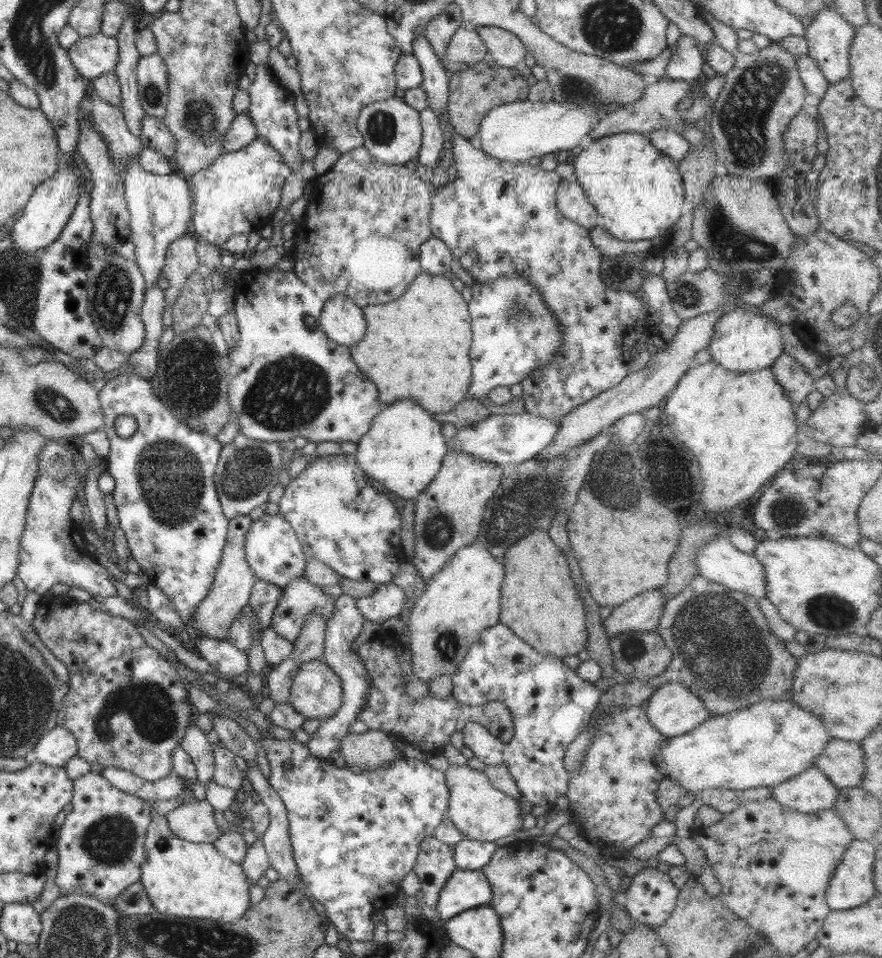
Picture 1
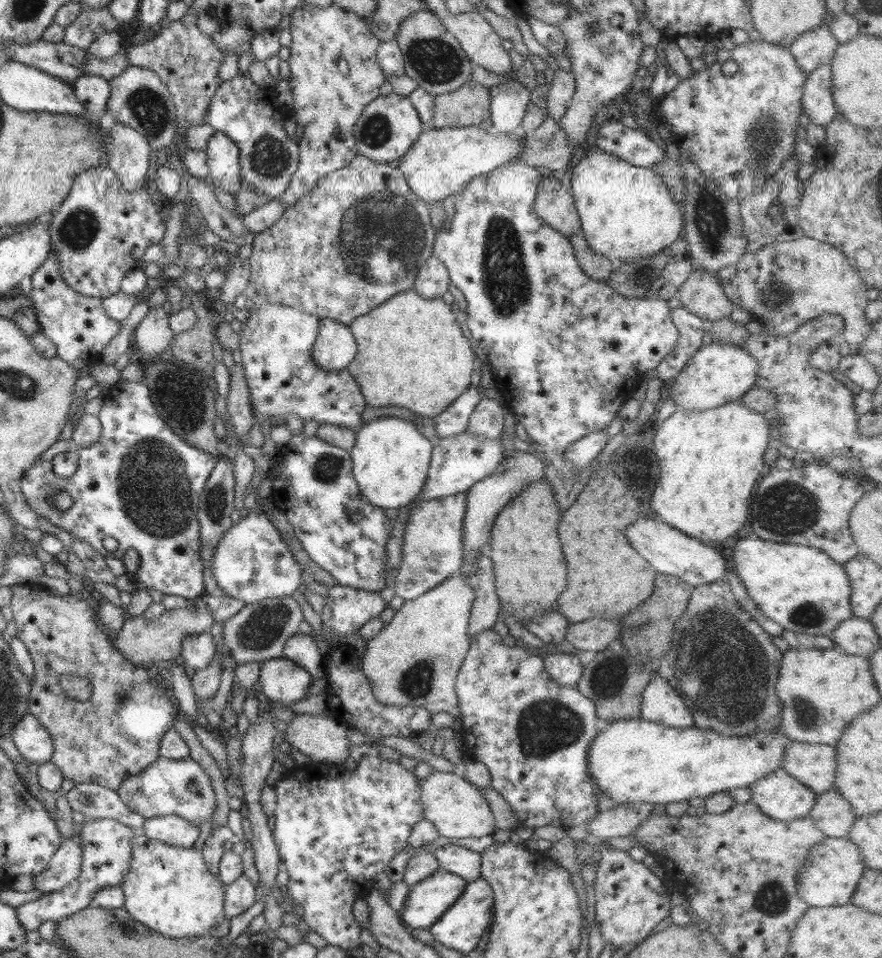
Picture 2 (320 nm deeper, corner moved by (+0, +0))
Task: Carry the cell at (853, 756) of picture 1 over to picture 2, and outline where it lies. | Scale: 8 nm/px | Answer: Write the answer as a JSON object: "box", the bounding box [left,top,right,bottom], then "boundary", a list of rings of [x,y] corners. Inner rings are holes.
{"box":[779,741,835,796],"boundary":[[[792,741],[779,765],[817,796],[835,788],[835,745]]]}

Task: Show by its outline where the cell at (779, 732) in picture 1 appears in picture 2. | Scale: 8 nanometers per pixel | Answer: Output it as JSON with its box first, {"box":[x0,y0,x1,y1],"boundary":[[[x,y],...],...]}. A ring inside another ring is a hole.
{"box":[587,719,792,805],"boundary":[[[621,719],[607,724],[589,744],[587,773],[604,795],[618,805],[632,802],[648,802],[668,805],[688,801],[690,798],[706,798],[717,793],[727,793],[732,788],[746,788],[760,777],[780,768],[785,748],[792,742],[784,733],[758,731],[748,737],[722,737],[714,731],[697,727],[676,729],[643,719]]]}

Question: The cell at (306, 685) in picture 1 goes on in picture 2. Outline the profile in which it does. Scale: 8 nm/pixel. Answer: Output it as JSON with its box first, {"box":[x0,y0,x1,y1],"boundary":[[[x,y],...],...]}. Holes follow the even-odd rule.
{"box":[259,657,314,706],"boundary":[[[278,657],[262,662],[259,681],[265,700],[288,706],[310,696],[308,692],[314,679],[310,673],[304,671],[304,668],[297,666],[295,662]]]}

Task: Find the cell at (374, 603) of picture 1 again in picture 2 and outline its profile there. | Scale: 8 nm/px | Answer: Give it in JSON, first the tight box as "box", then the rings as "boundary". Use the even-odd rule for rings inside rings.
{"box":[321,585,387,638],"boundary":[[[334,585],[325,597],[321,624],[344,638],[347,634],[358,633],[370,619],[380,617],[387,606],[380,592]]]}

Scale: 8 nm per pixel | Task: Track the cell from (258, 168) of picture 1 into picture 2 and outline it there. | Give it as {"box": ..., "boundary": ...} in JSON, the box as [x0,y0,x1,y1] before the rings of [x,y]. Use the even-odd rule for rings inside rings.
{"box":[206,131,246,193],"boundary":[[[216,131],[206,143],[208,185],[235,193],[246,188],[240,177],[239,148],[223,132]]]}

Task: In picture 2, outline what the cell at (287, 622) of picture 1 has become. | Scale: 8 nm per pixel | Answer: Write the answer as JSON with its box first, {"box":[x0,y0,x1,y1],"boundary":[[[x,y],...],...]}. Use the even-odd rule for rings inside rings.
{"box":[282,632,326,679],"boundary":[[[298,632],[288,638],[283,648],[282,657],[304,668],[304,671],[310,673],[313,678],[317,679],[326,676],[323,656],[312,635]]]}

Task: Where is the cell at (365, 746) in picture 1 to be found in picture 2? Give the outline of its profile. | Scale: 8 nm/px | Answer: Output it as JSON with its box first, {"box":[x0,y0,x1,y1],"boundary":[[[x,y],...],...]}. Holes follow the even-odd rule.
{"box":[284,714,355,764],"boundary":[[[295,714],[290,720],[288,730],[284,732],[284,740],[288,741],[293,748],[300,753],[309,756],[312,760],[319,763],[327,764],[344,763],[350,755],[348,748],[355,747],[351,745],[347,738],[348,727],[344,723],[336,721],[334,718],[323,715],[314,714]]]}

